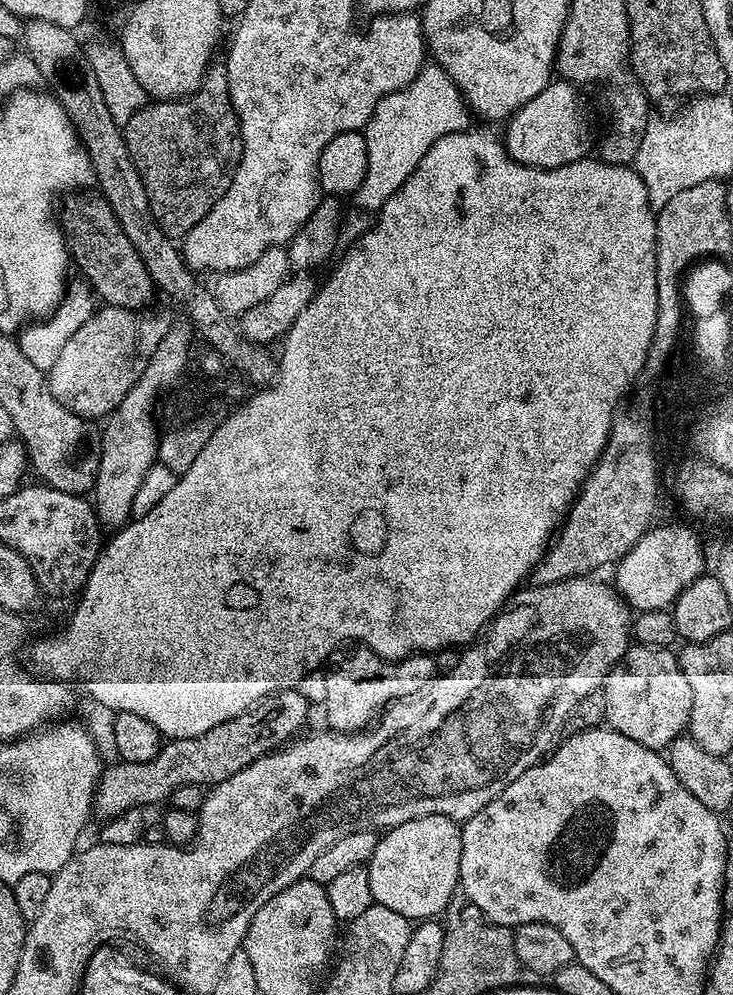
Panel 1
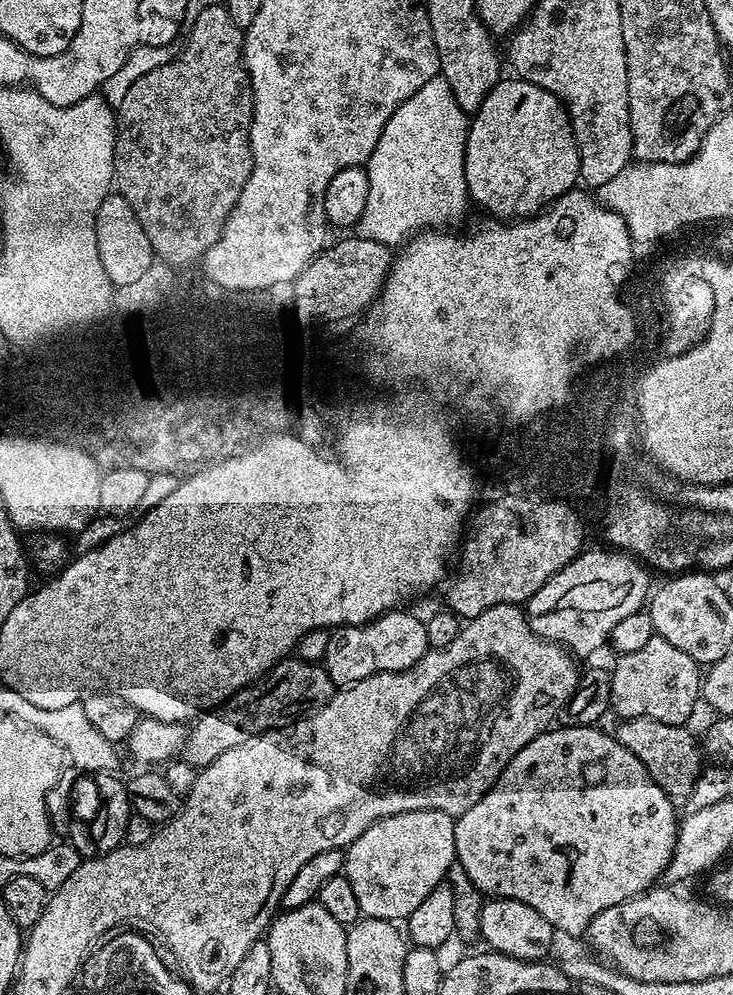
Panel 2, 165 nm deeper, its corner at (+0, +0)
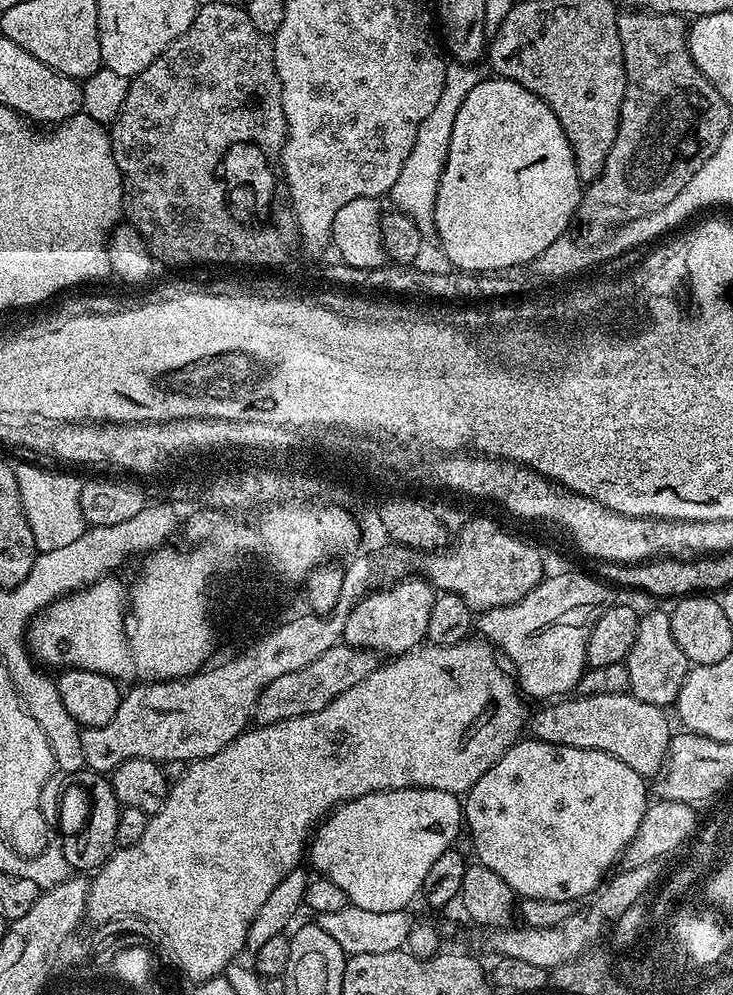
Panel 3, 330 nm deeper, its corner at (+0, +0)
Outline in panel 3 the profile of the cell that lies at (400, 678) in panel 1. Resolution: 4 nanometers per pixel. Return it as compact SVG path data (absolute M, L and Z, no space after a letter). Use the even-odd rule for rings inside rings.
M416 574L411 576L381 586L359 600L350 610L350 618L346 618L343 643L377 654L399 654L421 647L428 635L430 606L434 606L437 593L427 580Z

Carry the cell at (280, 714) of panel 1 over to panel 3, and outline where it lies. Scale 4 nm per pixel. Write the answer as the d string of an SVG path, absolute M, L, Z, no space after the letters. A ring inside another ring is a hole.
M343 642L330 646L326 654L321 654L310 662L310 666L302 666L302 670L294 670L290 674L282 674L282 678L274 678L270 686L266 686L256 703L254 717L257 725L277 724L295 716L314 714L322 710L338 694L346 694L350 686L358 686L364 678L370 678L378 667L378 656L365 648L355 648Z

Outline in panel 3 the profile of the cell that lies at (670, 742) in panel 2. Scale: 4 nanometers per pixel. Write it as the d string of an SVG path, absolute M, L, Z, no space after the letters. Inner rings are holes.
M594 694L593 696L573 695L559 702L549 703L536 717L531 717L530 732L535 739L562 746L574 746L582 750L602 750L618 762L626 762L630 770L645 778L659 777L668 759L668 744L674 735L674 728L668 725L668 712L650 702L642 702L631 694Z

